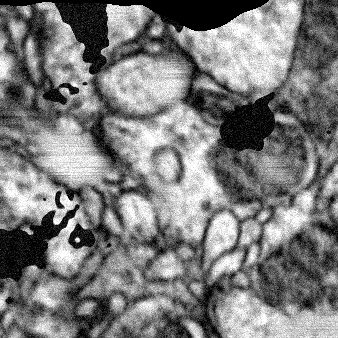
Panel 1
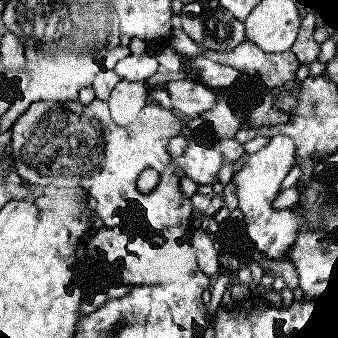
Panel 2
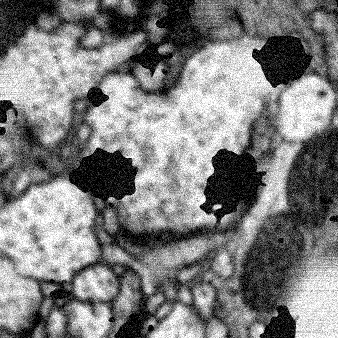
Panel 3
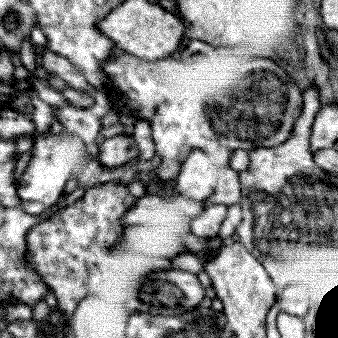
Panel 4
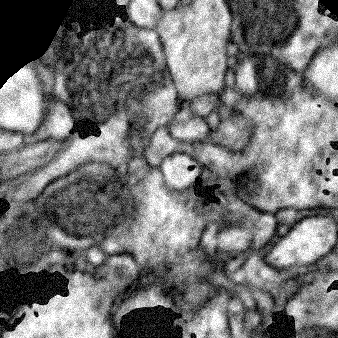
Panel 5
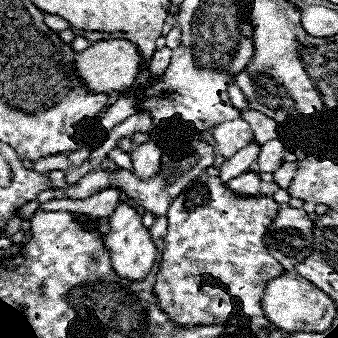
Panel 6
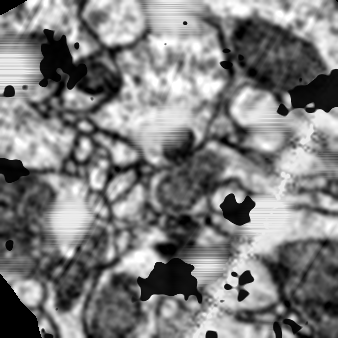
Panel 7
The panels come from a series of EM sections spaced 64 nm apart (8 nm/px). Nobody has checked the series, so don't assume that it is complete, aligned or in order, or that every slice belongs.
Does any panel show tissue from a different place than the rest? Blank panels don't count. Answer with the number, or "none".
3

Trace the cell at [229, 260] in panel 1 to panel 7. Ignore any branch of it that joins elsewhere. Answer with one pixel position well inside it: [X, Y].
[97, 177]

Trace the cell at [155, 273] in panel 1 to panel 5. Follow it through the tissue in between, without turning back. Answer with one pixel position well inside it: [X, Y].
[217, 158]

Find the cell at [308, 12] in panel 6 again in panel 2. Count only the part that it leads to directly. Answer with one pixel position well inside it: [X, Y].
[11, 54]

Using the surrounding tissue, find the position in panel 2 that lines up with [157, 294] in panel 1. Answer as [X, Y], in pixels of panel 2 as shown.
[221, 83]

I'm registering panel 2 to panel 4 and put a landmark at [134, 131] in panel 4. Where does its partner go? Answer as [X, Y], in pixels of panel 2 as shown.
[178, 179]

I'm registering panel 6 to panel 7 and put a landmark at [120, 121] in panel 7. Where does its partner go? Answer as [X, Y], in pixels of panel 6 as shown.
[258, 207]

